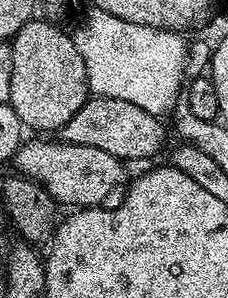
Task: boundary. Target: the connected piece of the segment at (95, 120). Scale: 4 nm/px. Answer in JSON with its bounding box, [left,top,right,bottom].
[61,97,166,161]

